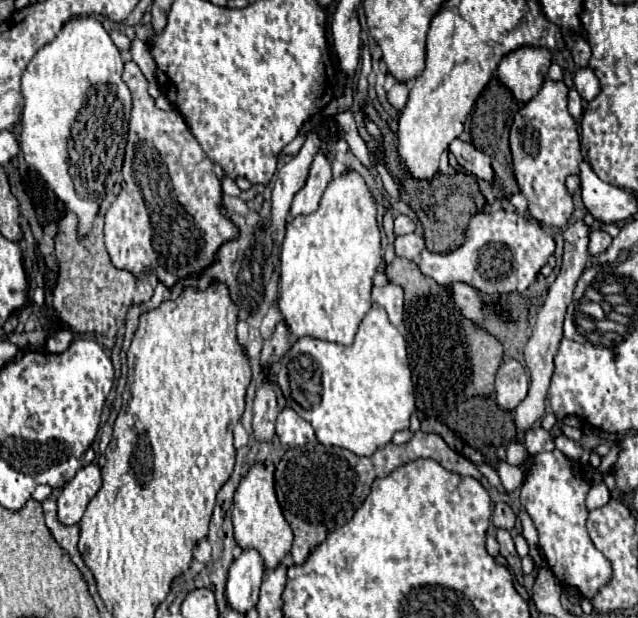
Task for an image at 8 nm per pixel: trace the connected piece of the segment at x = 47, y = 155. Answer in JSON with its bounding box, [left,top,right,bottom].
[19,16,131,238]

